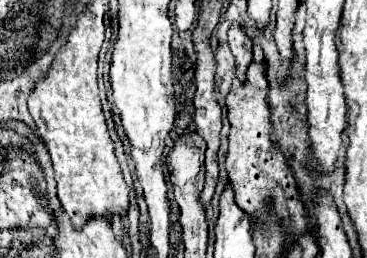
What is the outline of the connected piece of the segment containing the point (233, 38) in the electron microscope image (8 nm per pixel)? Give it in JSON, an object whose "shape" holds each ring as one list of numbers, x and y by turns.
{"shape":[[234,24,228,32,228,44,230,44,230,50,234,54,234,60,236,60,236,78,240,82,244,82,244,76,246,76,246,70,252,62,252,42,250,38,244,34,244,30,240,28,240,24]]}

